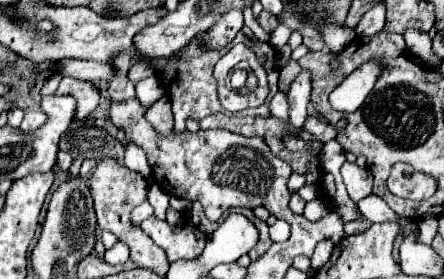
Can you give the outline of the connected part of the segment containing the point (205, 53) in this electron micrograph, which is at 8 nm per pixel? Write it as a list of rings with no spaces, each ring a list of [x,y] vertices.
[[[242,28],[236,38],[222,50],[206,50],[202,46],[202,34],[198,34],[182,52],[180,52],[180,58],[170,58],[170,60],[164,60],[164,58],[158,58],[158,60],[152,60],[152,66],[156,72],[160,72],[160,80],[164,82],[164,88],[166,92],[170,94],[172,98],[172,112],[174,112],[174,130],[176,132],[184,132],[186,130],[186,118],[196,118],[196,120],[202,120],[214,112],[226,112],[218,100],[218,88],[216,88],[216,78],[212,74],[214,70],[214,64],[234,46],[234,44],[246,44],[250,46],[258,60],[264,62],[266,56],[268,56],[268,50],[270,46],[268,44],[262,44],[258,42],[254,36],[252,36],[252,30],[250,28]]]

